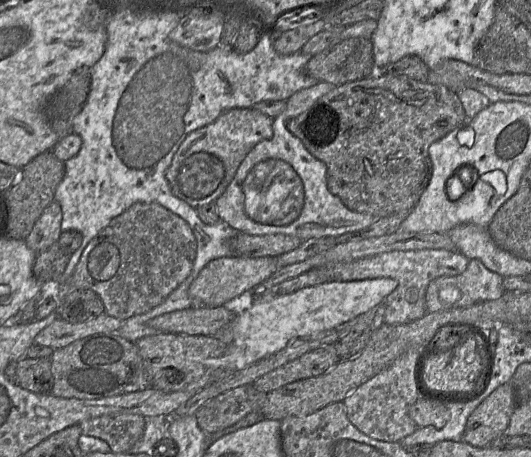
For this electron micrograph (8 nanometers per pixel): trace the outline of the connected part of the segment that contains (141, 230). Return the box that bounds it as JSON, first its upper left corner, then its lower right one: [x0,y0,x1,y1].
[68,202,196,321]

